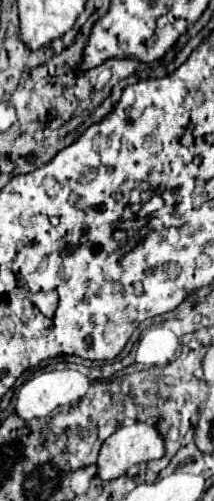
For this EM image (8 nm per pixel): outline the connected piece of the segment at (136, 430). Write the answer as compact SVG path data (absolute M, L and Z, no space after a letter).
M147 423L121 425L111 437L105 439L99 451L99 477L103 481L113 481L127 473L129 467L161 459L165 455L165 441L161 433Z

